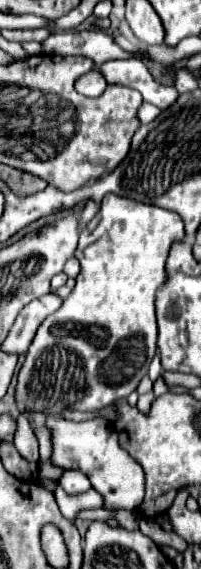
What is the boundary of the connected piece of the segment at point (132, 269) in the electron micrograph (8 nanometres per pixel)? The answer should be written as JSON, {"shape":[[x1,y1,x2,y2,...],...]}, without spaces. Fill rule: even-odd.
{"shape":[[107,195,101,201,99,213,79,235,75,257,81,263,81,275,77,277,77,285,63,305,41,323,21,367,17,383,17,405,21,411,47,415,57,415,65,409,97,411,117,399,125,399,137,389,157,351,155,293,167,279,165,261,171,245,183,239,185,225,181,215,175,211,145,205,119,195],[81,359,87,389,81,389]]}

